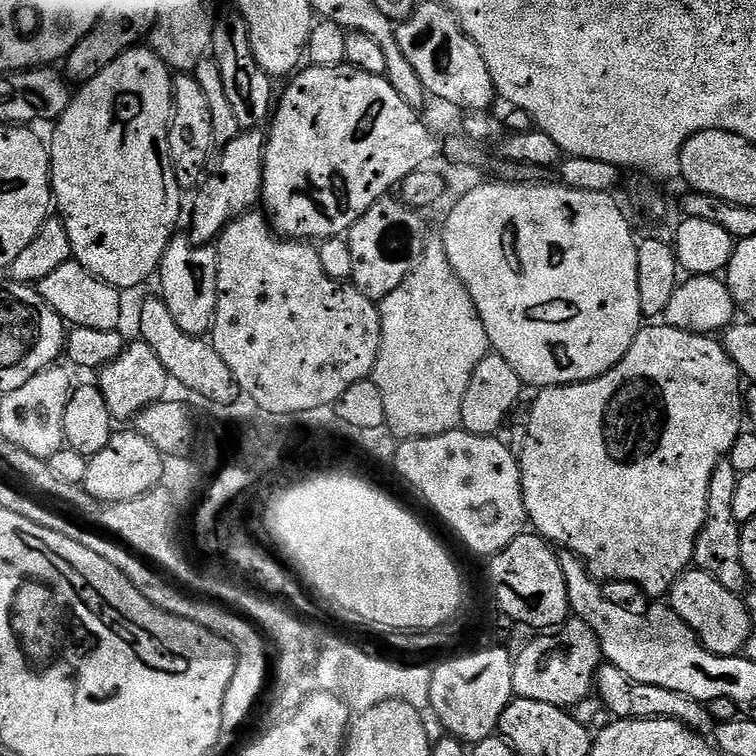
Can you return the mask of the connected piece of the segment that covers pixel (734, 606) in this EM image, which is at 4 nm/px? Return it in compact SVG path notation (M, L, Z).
M689 570L673 586L670 593L670 607L714 654L738 656L747 649L748 639L754 631L754 617L749 614L747 603L740 599L737 593L726 590L722 582L714 582L710 574Z

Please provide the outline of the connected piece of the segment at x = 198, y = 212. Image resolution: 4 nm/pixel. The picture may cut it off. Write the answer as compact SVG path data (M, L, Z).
M260 130L236 136L234 142L223 145L221 152L224 153L221 154L220 161L218 156L210 175L199 185L195 193L197 196L192 204L192 232L190 231L193 244L211 245L233 220L239 219L245 212L255 209L261 203L265 145L265 133L260 133Z

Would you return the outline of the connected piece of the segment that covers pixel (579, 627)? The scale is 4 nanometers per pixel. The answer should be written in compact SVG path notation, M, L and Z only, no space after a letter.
M572 618L547 634L536 634L514 660L513 693L522 700L550 702L565 710L593 695L598 673L602 668L602 653L596 635L581 620Z

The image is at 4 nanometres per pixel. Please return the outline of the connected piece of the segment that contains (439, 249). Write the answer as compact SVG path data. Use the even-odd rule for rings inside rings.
M429 243L425 247L424 256L418 261L416 269L408 273L408 279L402 282L402 286L398 286L398 290L394 290L394 294L390 294L385 300L379 301L378 307L380 309L380 321L382 322L380 353L376 359L376 365L372 367L370 378L376 383L378 390L382 390L382 398L386 402L387 431L392 431L396 438L400 440L417 440L420 436L437 436L443 432L453 431L460 424L462 398L466 398L466 386L470 386L470 378L474 374L478 362L482 362L482 358L486 358L490 354L490 345L486 330L482 326L482 318L478 318L478 310L474 306L466 286L462 286L462 282L456 276L456 271L450 266L443 243Z

